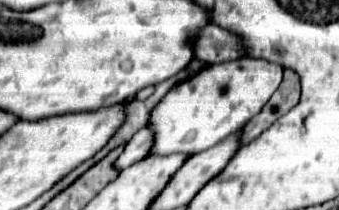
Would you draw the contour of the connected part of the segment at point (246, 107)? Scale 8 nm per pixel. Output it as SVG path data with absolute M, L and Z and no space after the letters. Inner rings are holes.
M241 58L203 68L191 80L175 86L153 110L149 126L155 130L155 146L151 154L195 154L215 146L257 116L281 80L283 68L259 58Z

